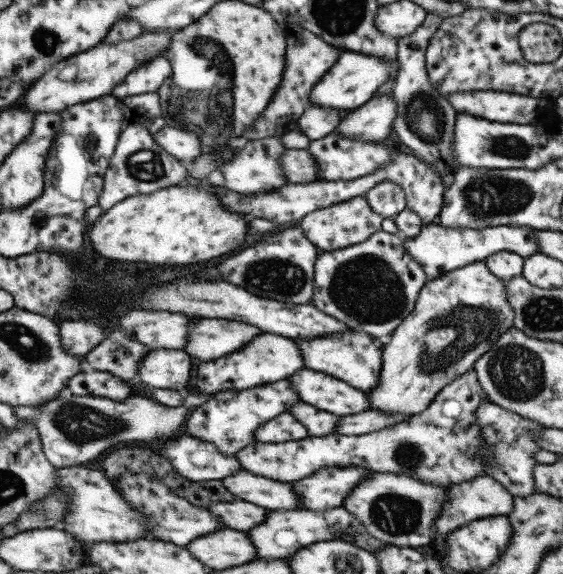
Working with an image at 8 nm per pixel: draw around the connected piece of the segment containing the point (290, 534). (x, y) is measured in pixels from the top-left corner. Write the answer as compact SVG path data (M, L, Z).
M331 508L324 511L313 512L313 510L287 510L287 512L267 512L261 526L249 530L249 540L253 540L257 558L285 558L293 554L295 550L309 546L313 542L342 541L353 544L370 553L377 550L385 550L387 544L371 536L365 527L357 520L351 512L341 508Z

